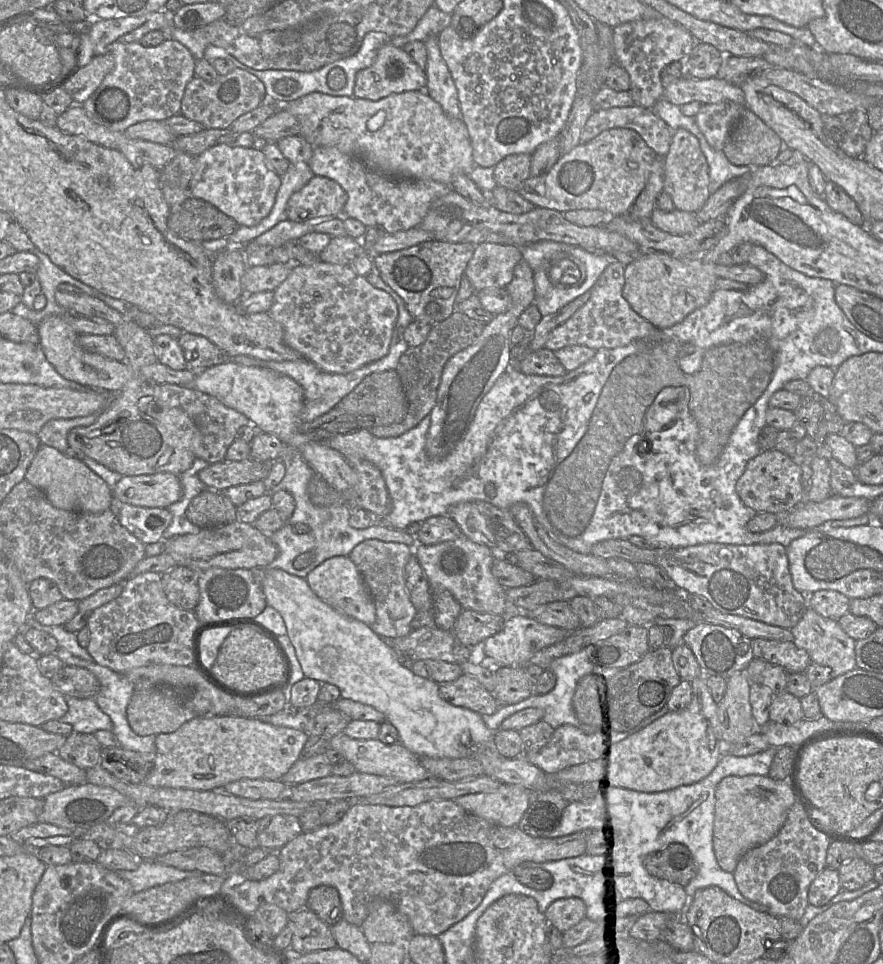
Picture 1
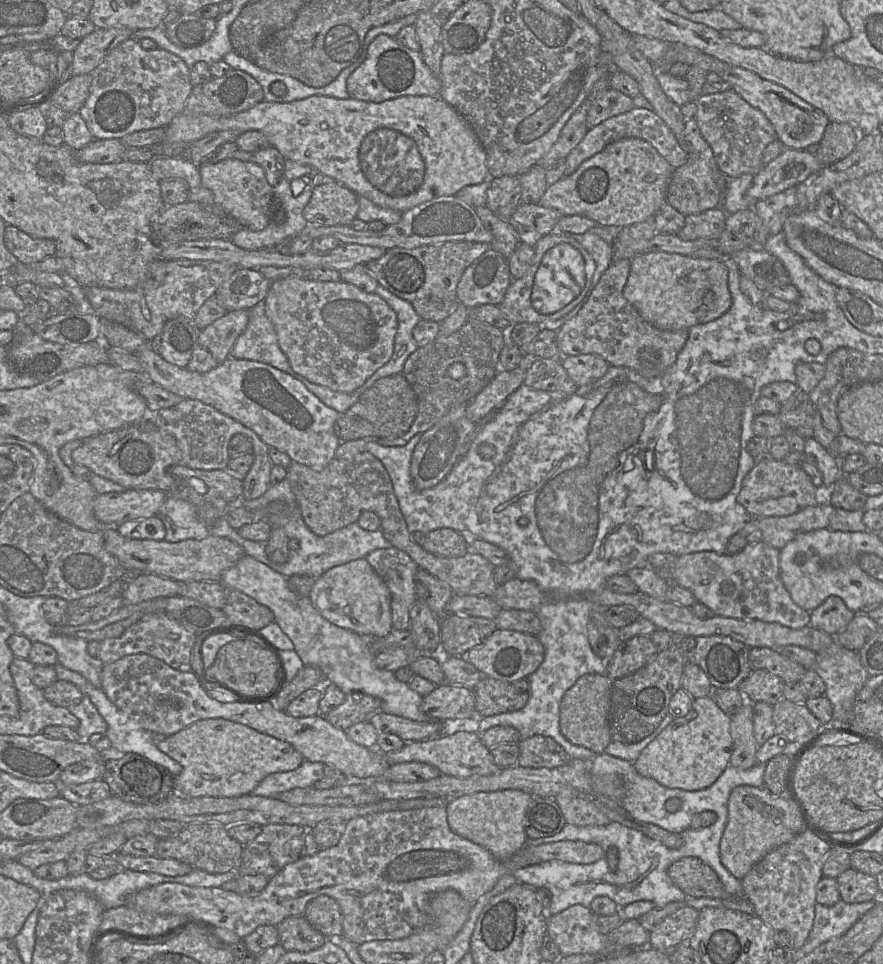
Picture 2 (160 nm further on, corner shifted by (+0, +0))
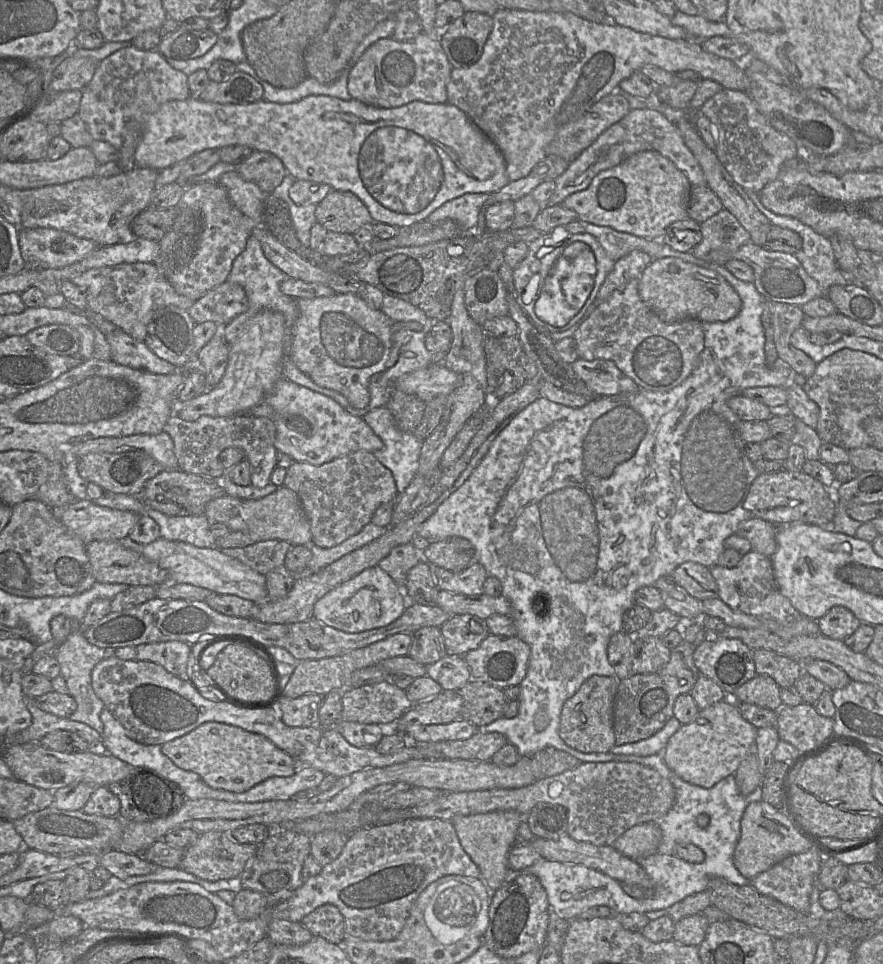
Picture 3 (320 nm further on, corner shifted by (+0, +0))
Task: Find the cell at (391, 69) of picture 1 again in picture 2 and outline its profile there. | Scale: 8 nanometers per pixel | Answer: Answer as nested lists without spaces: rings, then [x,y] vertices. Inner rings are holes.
[[[378,35],[369,45],[362,64],[347,79],[347,92],[353,99],[382,102],[401,96],[438,96],[441,81],[425,64],[421,52],[399,43],[395,37]]]

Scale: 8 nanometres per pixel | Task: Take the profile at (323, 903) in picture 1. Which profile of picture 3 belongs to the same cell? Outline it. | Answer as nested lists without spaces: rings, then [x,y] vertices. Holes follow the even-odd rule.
[[[324,904],[306,915],[300,922],[313,936],[341,945],[344,941],[345,920],[339,909],[332,904]]]

